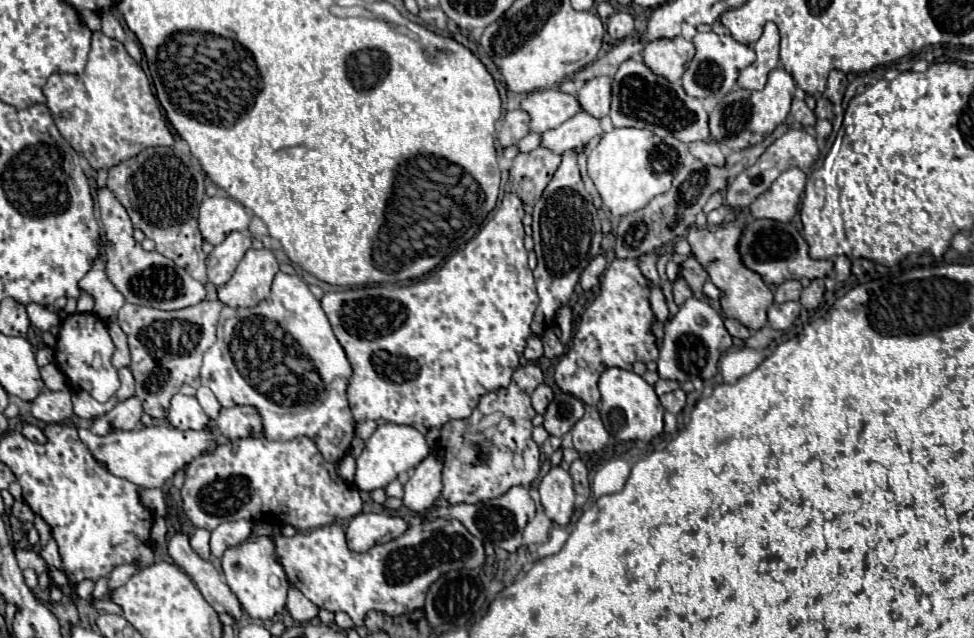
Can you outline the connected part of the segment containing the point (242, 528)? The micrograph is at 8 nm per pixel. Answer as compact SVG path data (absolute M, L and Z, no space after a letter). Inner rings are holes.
M234 521L234 523L222 523L212 531L210 537L210 551L214 557L222 557L224 549L238 545L244 541L244 537L250 535L250 521Z

